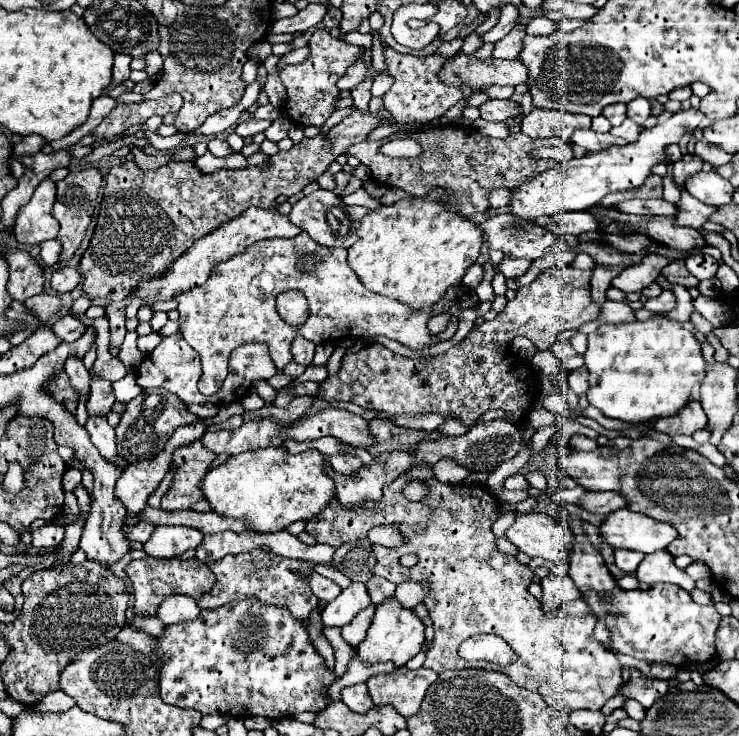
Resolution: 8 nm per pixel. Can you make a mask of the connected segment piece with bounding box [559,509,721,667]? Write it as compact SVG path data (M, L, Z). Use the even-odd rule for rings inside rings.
M561 509L559 521L563 521L571 533L575 533L575 545L571 545L571 579L579 587L587 605L595 611L599 619L611 629L611 643L615 653L631 655L635 659L645 659L649 663L669 663L683 665L685 661L707 663L715 655L715 631L721 615L711 605L697 605L687 591L671 583L651 585L647 591L623 591L615 585L613 577L605 569L603 557L589 543L583 521L579 515Z

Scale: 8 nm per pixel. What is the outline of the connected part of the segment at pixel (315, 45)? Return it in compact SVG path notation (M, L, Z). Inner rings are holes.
M313 31L309 39L309 57L303 63L285 67L279 75L287 91L287 99L283 105L289 119L303 127L321 127L335 111L335 105L339 101L337 81L345 75L347 67L359 59L359 55L361 47L353 47L341 39L335 39L329 35L329 31Z

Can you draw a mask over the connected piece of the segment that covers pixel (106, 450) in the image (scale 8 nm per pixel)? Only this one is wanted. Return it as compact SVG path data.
M89 415L87 423L83 425L95 443L95 447L101 451L105 459L117 457L117 443L115 443L115 429L107 423L107 419L99 419L99 415Z

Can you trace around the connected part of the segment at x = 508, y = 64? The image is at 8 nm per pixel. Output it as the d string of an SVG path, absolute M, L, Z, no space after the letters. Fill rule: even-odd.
M457 53L449 57L443 65L443 83L451 87L469 87L473 91L483 91L491 85L519 85L527 81L527 67L519 61L507 59L477 59L475 55Z

